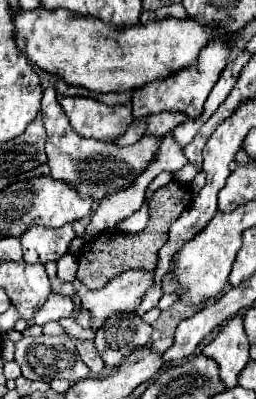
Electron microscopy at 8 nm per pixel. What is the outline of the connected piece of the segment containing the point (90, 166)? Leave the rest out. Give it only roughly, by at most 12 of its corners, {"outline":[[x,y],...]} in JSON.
{"outline":[[54,88],[42,96],[50,176],[98,204],[130,184],[160,138],[80,138]]}

